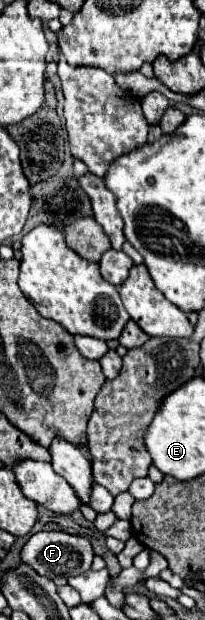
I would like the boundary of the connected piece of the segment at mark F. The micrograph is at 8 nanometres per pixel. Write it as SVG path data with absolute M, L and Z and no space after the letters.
M36 532L30 536L26 546L22 548L22 560L28 566L32 566L38 574L44 574L48 578L80 576L86 570L90 570L92 558L94 558L92 544L82 536L72 536L66 532Z

